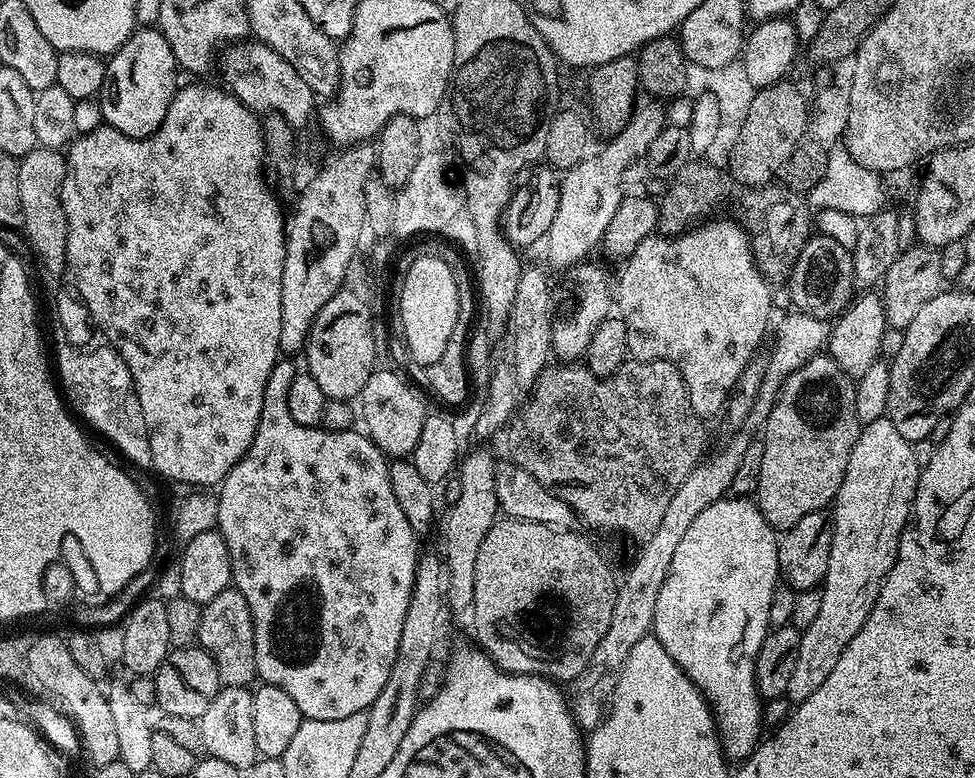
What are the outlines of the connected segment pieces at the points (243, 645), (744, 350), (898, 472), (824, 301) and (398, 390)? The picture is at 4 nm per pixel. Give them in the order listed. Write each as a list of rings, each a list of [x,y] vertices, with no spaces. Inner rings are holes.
[[[235,586],[222,590],[222,594],[201,607],[198,644],[210,654],[210,658],[214,658],[214,666],[218,666],[218,678],[223,687],[248,688],[257,683],[254,622],[250,618],[250,606],[246,606],[246,598],[242,598]]]
[[[715,220],[703,226],[689,227],[687,232],[681,232],[679,236],[667,234],[647,236],[623,261],[624,269],[621,270],[620,280],[618,276],[618,283],[614,288],[614,304],[628,331],[628,356],[636,362],[665,360],[673,364],[686,382],[686,390],[690,398],[690,406],[694,406],[694,414],[698,414],[701,418],[716,416],[719,412],[721,415],[725,411],[734,389],[739,385],[740,376],[745,368],[753,363],[752,355],[755,354],[756,347],[759,346],[760,339],[763,338],[764,331],[768,328],[768,315],[772,312],[772,292],[768,289],[771,287],[752,258],[752,243],[748,241],[748,233],[740,227],[739,223],[732,221],[731,224],[728,220]]]
[[[885,418],[861,427],[860,437],[856,439],[854,450],[846,462],[846,474],[842,478],[842,486],[830,512],[832,549],[824,582],[819,589],[822,594],[822,607],[818,609],[818,618],[814,618],[814,622],[810,622],[810,626],[800,633],[798,662],[790,674],[790,686],[786,693],[787,699],[792,699],[793,705],[801,704],[803,700],[810,698],[810,694],[814,694],[814,690],[818,690],[818,686],[826,682],[830,670],[834,670],[838,658],[842,658],[842,650],[846,650],[850,638],[854,638],[854,634],[862,630],[878,598],[878,590],[882,586],[884,576],[896,561],[900,535],[904,533],[904,526],[912,514],[912,499],[916,497],[920,469],[917,462],[914,462],[912,444],[902,438],[898,430],[894,430],[894,422]]]
[[[821,234],[809,236],[794,262],[786,287],[797,313],[831,321],[848,307],[854,296],[851,251],[839,245],[834,238]]]
[[[383,366],[377,367],[370,374],[370,378],[366,382],[366,386],[362,386],[358,397],[358,416],[364,425],[363,431],[369,440],[373,440],[388,458],[408,458],[411,457],[414,446],[418,446],[418,438],[422,434],[422,422],[426,422],[426,418],[430,414],[430,408],[424,405],[424,400],[399,376],[396,372],[391,372]]]

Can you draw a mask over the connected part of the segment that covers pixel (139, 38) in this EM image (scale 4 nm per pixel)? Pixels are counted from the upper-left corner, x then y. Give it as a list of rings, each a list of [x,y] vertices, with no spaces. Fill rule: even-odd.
[[[137,27],[123,46],[106,60],[108,69],[99,94],[104,124],[130,138],[152,136],[166,118],[167,108],[178,89],[178,65],[170,42],[159,27]]]

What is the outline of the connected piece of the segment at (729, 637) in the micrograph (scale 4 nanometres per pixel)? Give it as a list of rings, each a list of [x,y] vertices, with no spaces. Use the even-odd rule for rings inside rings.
[[[725,498],[706,506],[706,510],[702,510],[702,514],[698,514],[698,518],[694,518],[690,530],[686,530],[686,535],[682,537],[678,550],[674,550],[674,562],[670,562],[670,574],[666,574],[666,582],[662,582],[662,590],[658,590],[658,600],[654,602],[652,632],[666,650],[666,654],[670,654],[670,658],[674,658],[677,666],[696,683],[697,690],[707,700],[708,707],[712,709],[712,715],[716,717],[716,730],[720,738],[720,747],[723,748],[725,757],[729,761],[743,762],[747,760],[762,739],[760,727],[764,724],[764,716],[760,713],[762,700],[756,690],[756,659],[758,658],[758,650],[770,631],[768,623],[770,618],[770,597],[773,596],[779,580],[778,533],[776,529],[768,525],[766,518],[762,518],[755,499]]]

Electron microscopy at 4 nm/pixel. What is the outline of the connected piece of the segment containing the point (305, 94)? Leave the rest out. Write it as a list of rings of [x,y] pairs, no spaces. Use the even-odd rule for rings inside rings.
[[[249,41],[229,45],[221,55],[220,67],[222,66],[230,92],[257,116],[276,112],[282,114],[296,130],[306,127],[311,118],[313,121],[316,112],[315,93],[280,54],[260,41]]]

